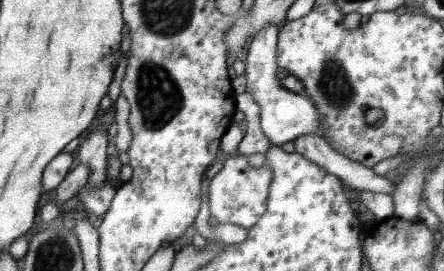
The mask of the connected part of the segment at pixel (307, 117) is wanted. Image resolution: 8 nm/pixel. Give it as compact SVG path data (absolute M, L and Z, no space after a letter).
M266 25L253 36L246 56L246 90L260 107L260 127L263 135L274 145L296 141L304 135L322 136L322 115L318 114L312 98L286 90L278 79L277 62L279 27Z

